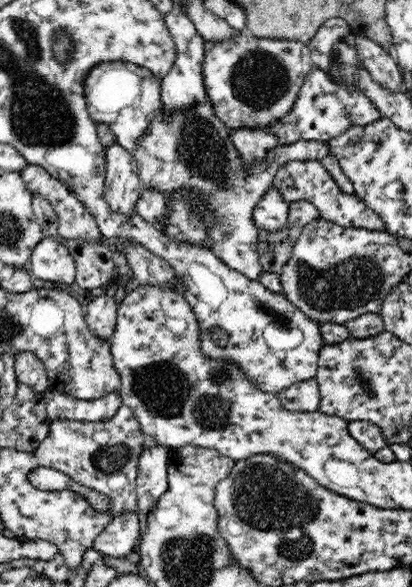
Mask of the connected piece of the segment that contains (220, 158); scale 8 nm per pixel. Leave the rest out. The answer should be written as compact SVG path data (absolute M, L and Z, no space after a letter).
M210 100L195 104L192 109L176 110L172 112L172 115L160 109L156 112L147 133L141 138L132 153L138 165L139 179L144 187L158 189L165 197L170 196L172 192L198 192L201 194L201 200L214 211L214 217L216 217L216 222L206 230L206 235L210 237L210 250L232 270L241 272L250 280L259 280L263 268L256 247L259 234L257 223L253 219L254 208L258 206L260 198L272 187L274 176L280 166L292 160L322 160L329 155L329 148L327 143L319 141L299 141L274 148L272 152L268 152L262 158L262 162L254 164L250 170L245 170L243 160L230 139L230 131L222 121L218 121Z

